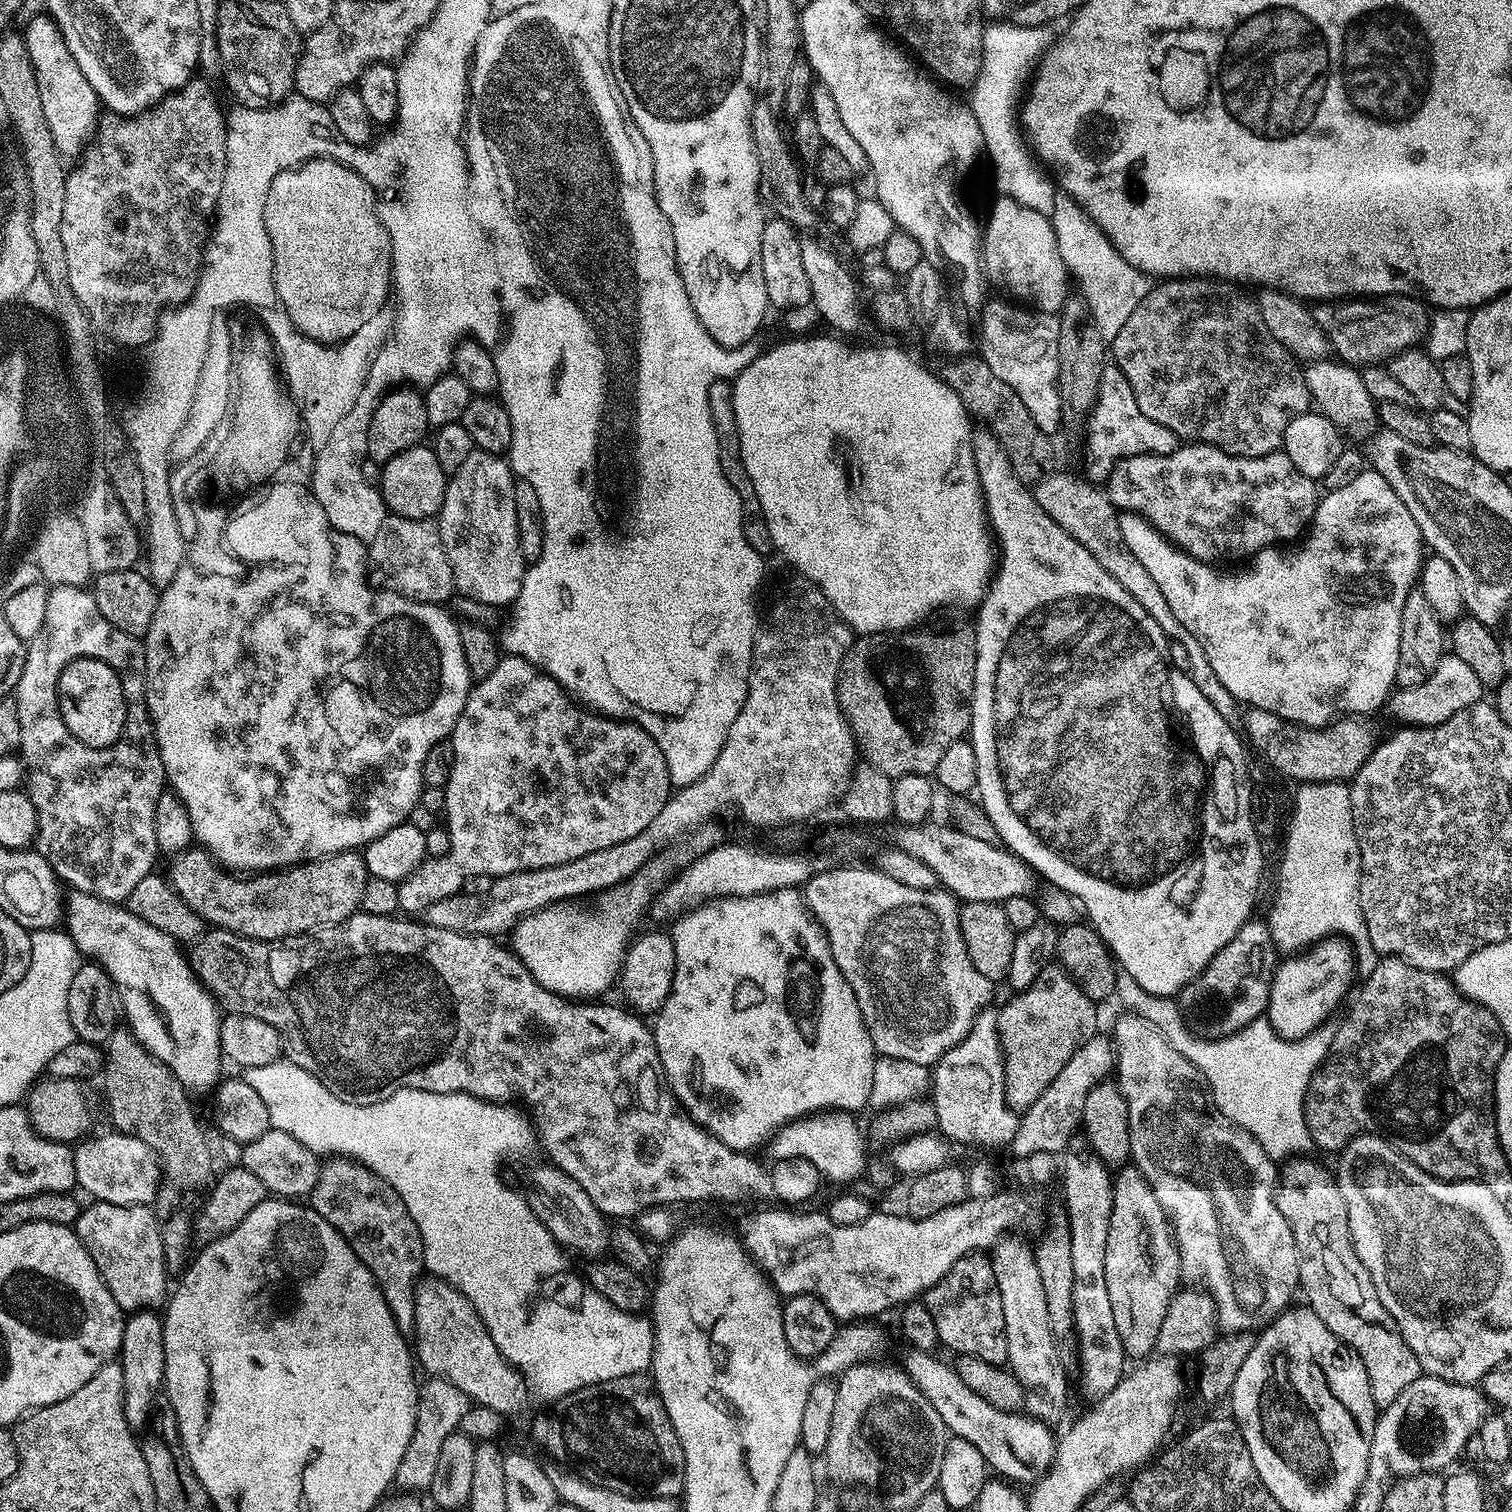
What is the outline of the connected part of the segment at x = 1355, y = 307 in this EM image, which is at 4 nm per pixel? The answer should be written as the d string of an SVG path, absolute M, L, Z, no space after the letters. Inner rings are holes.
M1412 294L1348 298L1337 304L1340 305L1335 308L1332 302L1317 303L1311 314L1317 328L1328 339L1331 351L1336 351L1335 355L1349 366L1376 366L1387 362L1399 352L1417 347L1428 331L1429 309Z

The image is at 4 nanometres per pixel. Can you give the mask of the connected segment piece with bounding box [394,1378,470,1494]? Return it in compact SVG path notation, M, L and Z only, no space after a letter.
M428 1378L425 1381L425 1384L423 1381L418 1388L414 1434L410 1438L410 1446L406 1446L406 1454L402 1454L402 1462L398 1462L394 1481L395 1487L404 1494L420 1494L423 1488L424 1491L431 1489L442 1442L446 1442L451 1432L457 1431L459 1420L470 1407L468 1396L462 1394L458 1386L435 1378Z

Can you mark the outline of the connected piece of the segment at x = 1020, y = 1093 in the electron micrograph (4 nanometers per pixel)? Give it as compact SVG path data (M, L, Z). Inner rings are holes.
M1056 962L1047 964L1025 992L1009 997L996 1013L1004 1052L1004 1089L1012 1111L1023 1114L1046 1094L1046 1086L1062 1074L1062 1066L1074 1058L1076 1051L1098 1035L1097 1005Z

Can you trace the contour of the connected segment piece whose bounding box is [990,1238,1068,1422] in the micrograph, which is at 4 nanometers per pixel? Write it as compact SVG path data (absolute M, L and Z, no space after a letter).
M1001 1239L990 1254L998 1294L1002 1298L1002 1318L1006 1322L1007 1367L1011 1368L1018 1382L1022 1382L1027 1415L1053 1422L1068 1404L1068 1380L1060 1352L1056 1349L1057 1337L1050 1330L1050 1314L1046 1311L1046 1294L1042 1290L1036 1257L1029 1246L1008 1239Z

